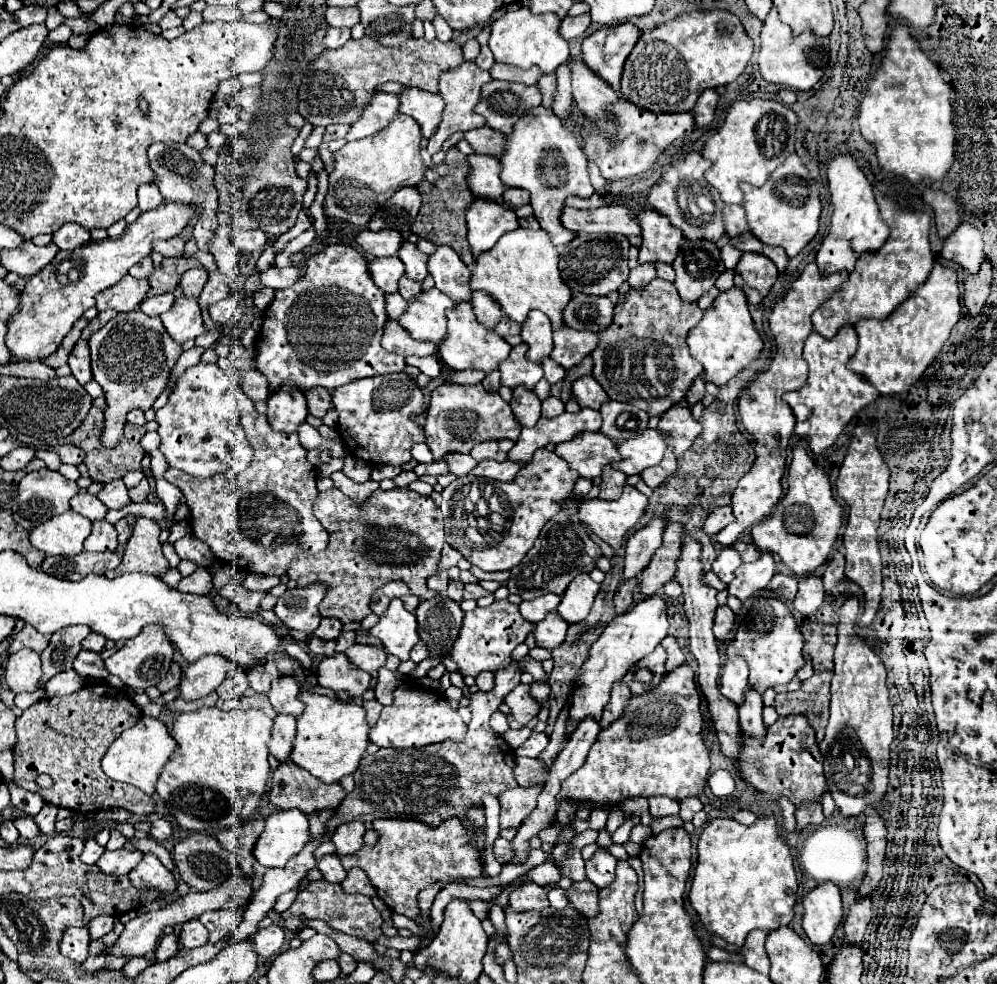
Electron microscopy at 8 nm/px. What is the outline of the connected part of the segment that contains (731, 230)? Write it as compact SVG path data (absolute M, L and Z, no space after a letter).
M735 204L725 206L723 208L723 222L725 222L725 228L727 228L727 236L729 238L737 238L737 236L749 232L743 206L735 206Z

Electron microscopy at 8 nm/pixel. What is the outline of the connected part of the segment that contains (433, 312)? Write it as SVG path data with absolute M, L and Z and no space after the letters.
M437 288L429 292L421 292L415 302L407 304L405 314L399 318L399 324L421 342L435 344L439 356L439 348L447 338L447 310L455 310L455 302L441 294Z

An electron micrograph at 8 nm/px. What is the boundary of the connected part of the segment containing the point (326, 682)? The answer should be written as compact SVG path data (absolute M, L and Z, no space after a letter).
M335 654L319 662L317 680L325 688L331 688L335 694L345 692L347 698L359 698L361 682L363 682L363 692L365 692L369 688L371 676L363 670L355 670L353 666L349 666L345 654Z

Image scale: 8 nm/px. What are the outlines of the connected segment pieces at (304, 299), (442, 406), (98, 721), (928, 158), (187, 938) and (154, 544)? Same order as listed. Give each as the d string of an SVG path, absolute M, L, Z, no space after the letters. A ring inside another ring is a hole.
M347 244L325 246L321 252L307 258L303 278L287 290L277 290L273 302L265 308L263 324L259 328L255 342L257 370L269 380L271 394L277 392L287 380L293 382L301 392L307 392L317 386L335 390L343 384L361 380L365 376L403 372L405 358L387 352L381 346L385 322L387 322L385 294L371 280L363 252Z
M481 384L477 386L437 386L431 392L427 422L425 430L425 444L431 448L435 460L445 460L447 454L469 454L473 446L489 440L517 440L521 428L517 426L511 406L501 400L499 394L491 394L483 390Z
M87 684L71 696L43 698L39 702L31 704L15 722L15 730L17 730L17 738L19 738L19 746L15 746L15 750L13 750L13 754L15 754L15 784L23 790L39 792L39 796L45 802L55 804L59 808L67 808L67 810L77 812L77 814L95 812L95 810L103 810L103 808L123 808L123 810L129 810L133 814L139 814L139 816L151 814L153 806L155 806L151 796L143 794L135 786L107 778L101 770L101 758L107 752L107 748L111 746L111 742L123 730L135 726L135 722L139 718L141 718L141 708L131 700L127 690L119 690L119 688L113 688L109 684ZM41 772L49 774L55 782L47 790L37 790L35 776Z
M897 26L889 36L881 68L875 72L867 96L861 100L859 126L863 138L875 146L883 172L907 178L911 184L919 184L921 180L945 180L955 154L955 128L953 110L949 104L949 88L943 82L939 68L921 52L917 42L911 38L907 26Z
M189 920L181 926L181 936L179 936L181 946L199 948L199 946L205 946L207 940L209 940L207 928L199 920Z
M135 518L133 536L127 542L121 564L115 570L109 570L107 578L117 578L125 572L147 572L147 574L163 574L169 568L167 558L161 552L159 542L159 524L149 518Z

